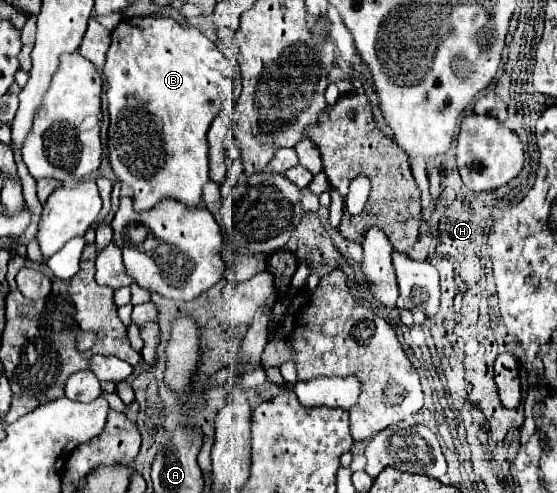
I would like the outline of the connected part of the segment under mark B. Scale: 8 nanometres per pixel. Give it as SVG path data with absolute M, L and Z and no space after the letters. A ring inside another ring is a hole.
M132 18L132 20L122 20L118 24L118 28L112 32L112 44L110 44L110 50L106 54L104 74L106 74L106 84L108 84L106 98L108 98L108 114L110 114L108 160L110 160L110 166L112 166L114 174L116 174L116 178L132 194L134 210L136 212L152 210L164 198L178 200L178 202L182 202L188 208L200 208L200 204L202 204L202 190L210 182L210 174L208 174L208 138L206 138L206 134L208 134L210 124L216 118L222 102L232 98L232 74L234 74L232 62L216 48L216 44L212 40L208 40L196 28L184 28L184 26L176 24L170 18Z

